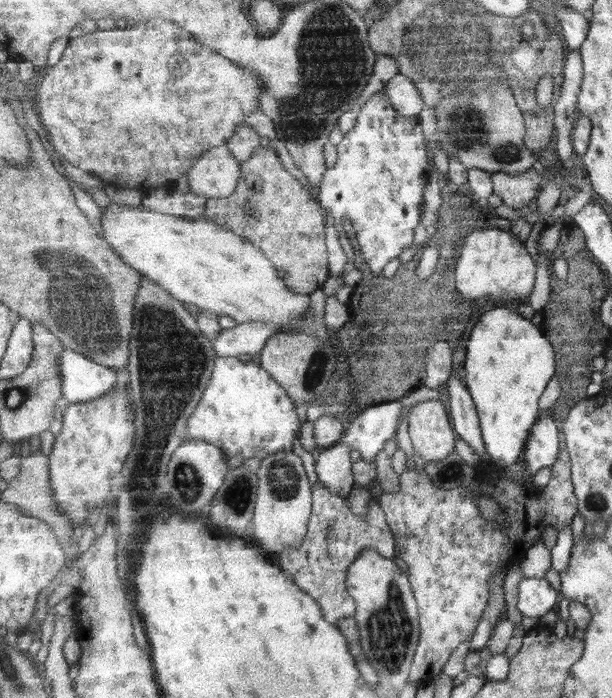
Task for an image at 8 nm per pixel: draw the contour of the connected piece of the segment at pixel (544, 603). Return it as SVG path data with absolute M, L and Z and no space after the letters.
M524 577L519 585L519 608L520 616L540 618L549 611L557 608L557 590L546 578Z

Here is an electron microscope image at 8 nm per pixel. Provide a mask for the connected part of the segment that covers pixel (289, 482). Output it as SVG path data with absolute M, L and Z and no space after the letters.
M278 452L261 460L258 497L251 539L267 554L280 553L288 548L299 548L306 540L314 508L312 484L307 478L303 460L291 452Z

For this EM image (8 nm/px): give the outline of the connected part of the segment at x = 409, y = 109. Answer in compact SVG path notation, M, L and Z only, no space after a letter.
M404 74L394 76L386 86L386 95L391 99L391 105L403 114L403 117L418 117L421 110L427 108L418 85Z

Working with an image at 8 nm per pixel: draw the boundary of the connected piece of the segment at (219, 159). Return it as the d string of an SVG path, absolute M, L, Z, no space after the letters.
M226 145L206 150L187 175L191 190L209 200L229 198L242 179L242 166Z

